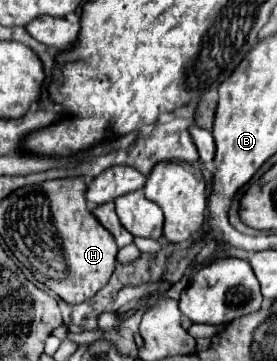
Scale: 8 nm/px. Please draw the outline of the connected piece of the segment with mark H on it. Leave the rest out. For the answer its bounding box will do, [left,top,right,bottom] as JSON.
[40,176,118,304]

